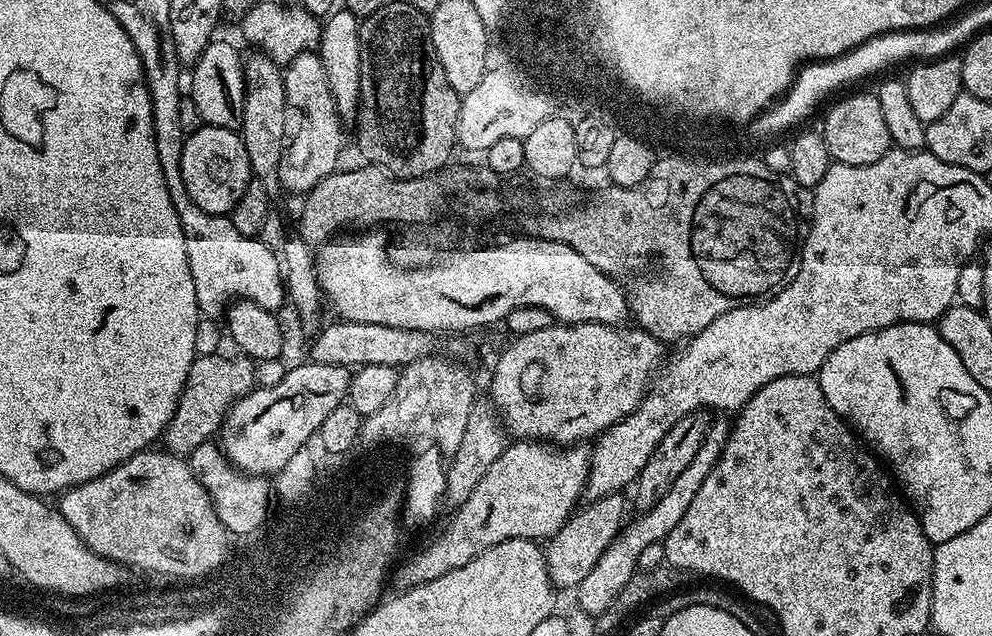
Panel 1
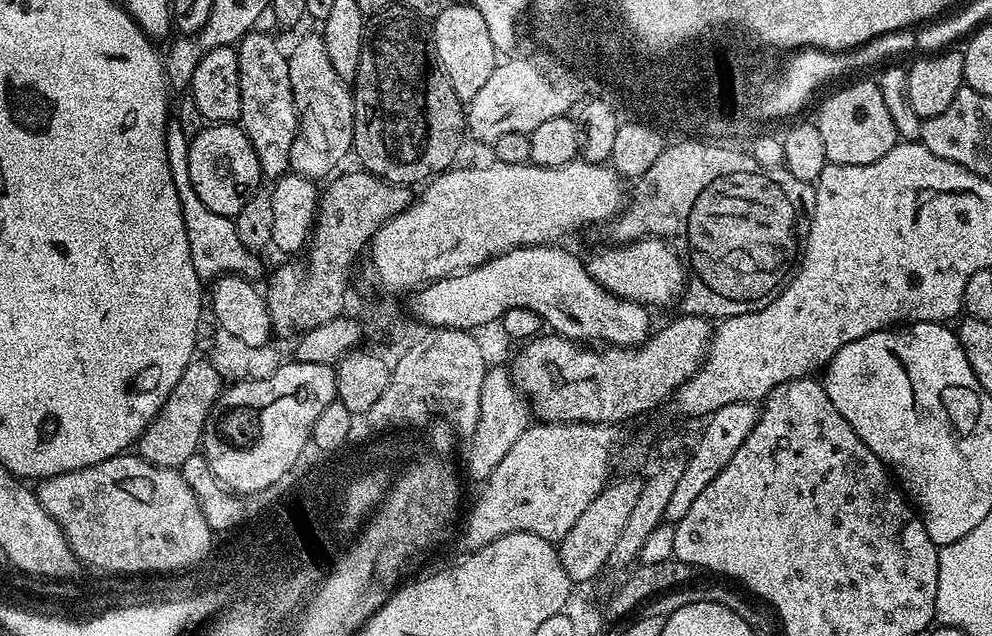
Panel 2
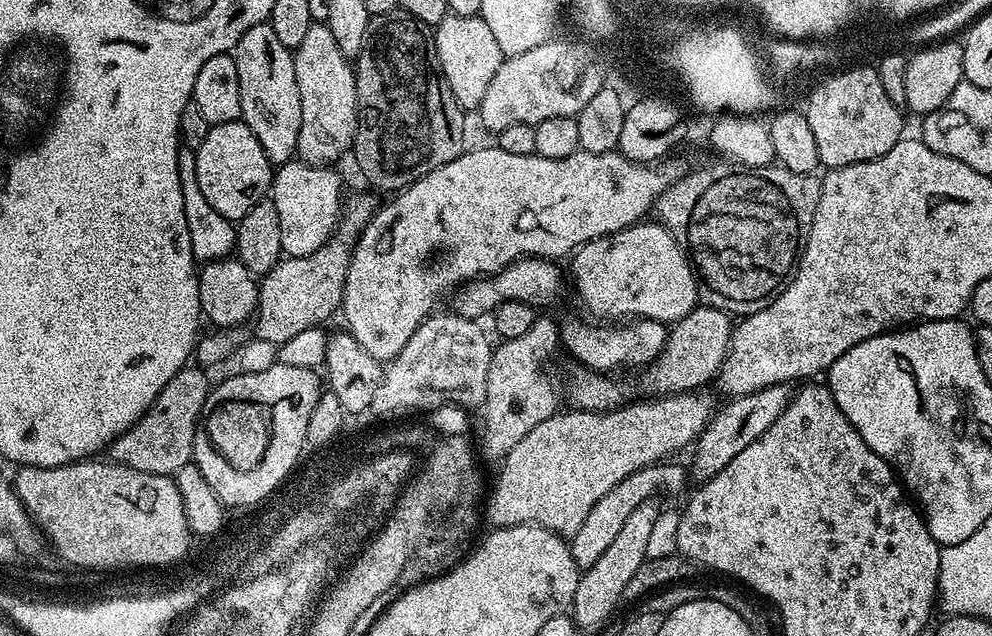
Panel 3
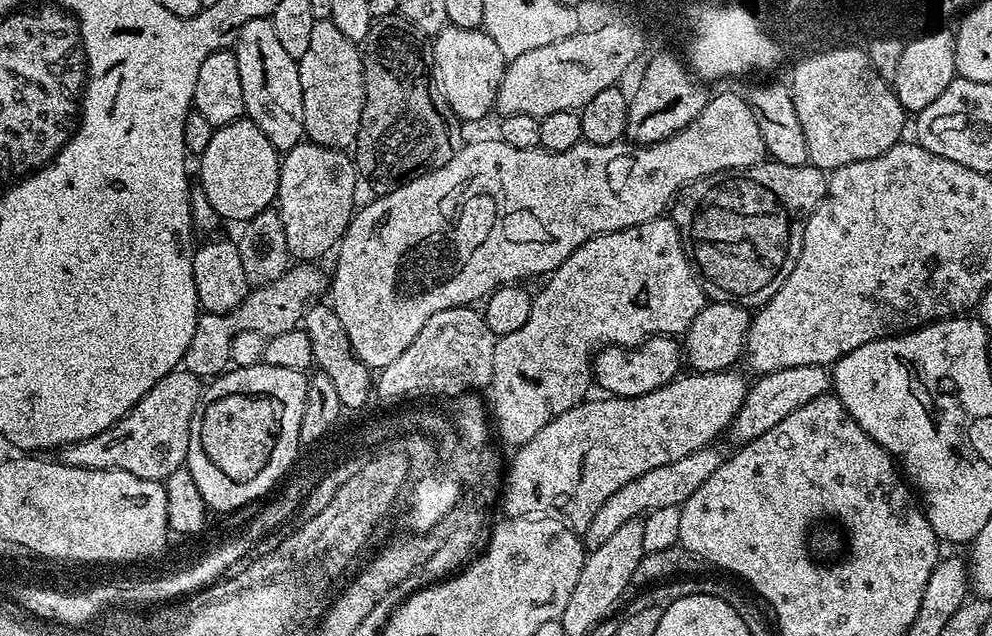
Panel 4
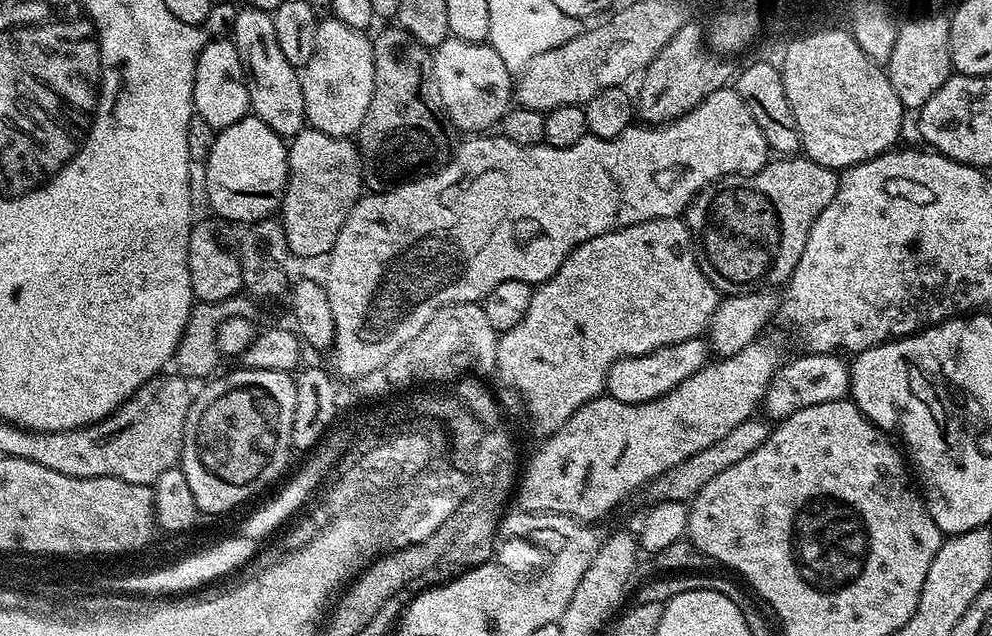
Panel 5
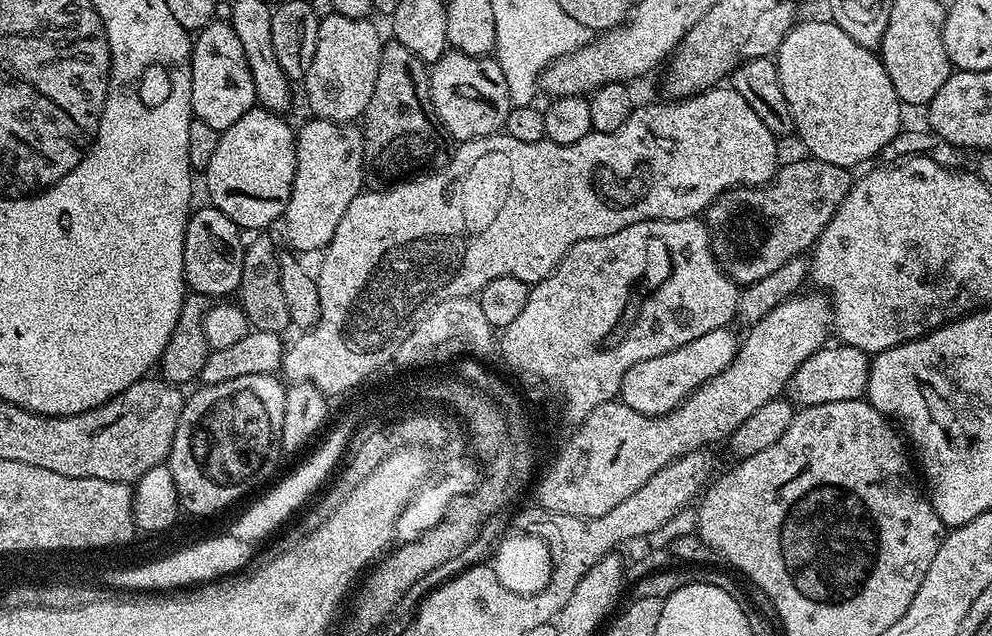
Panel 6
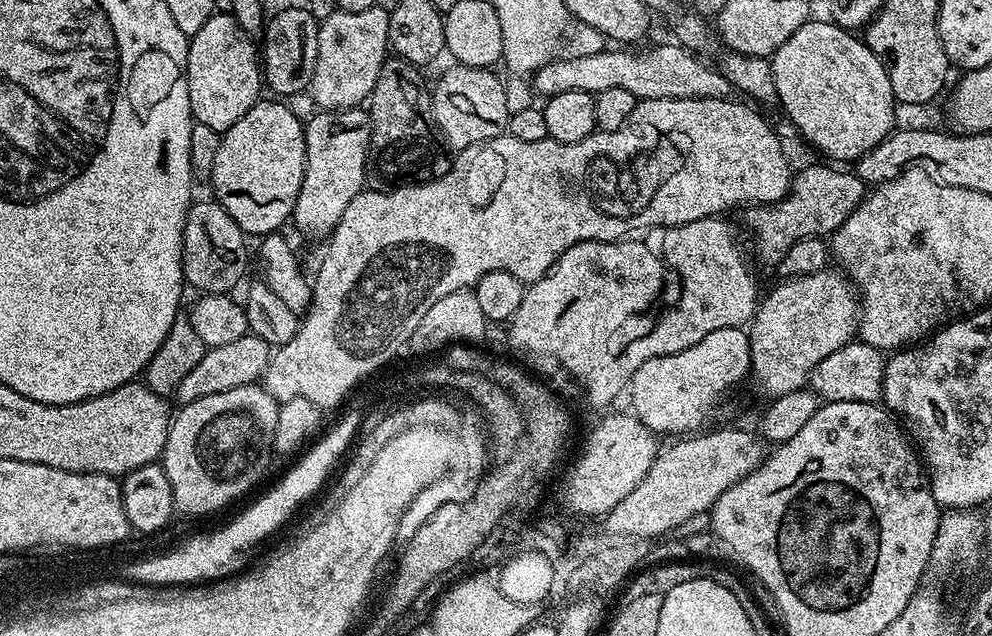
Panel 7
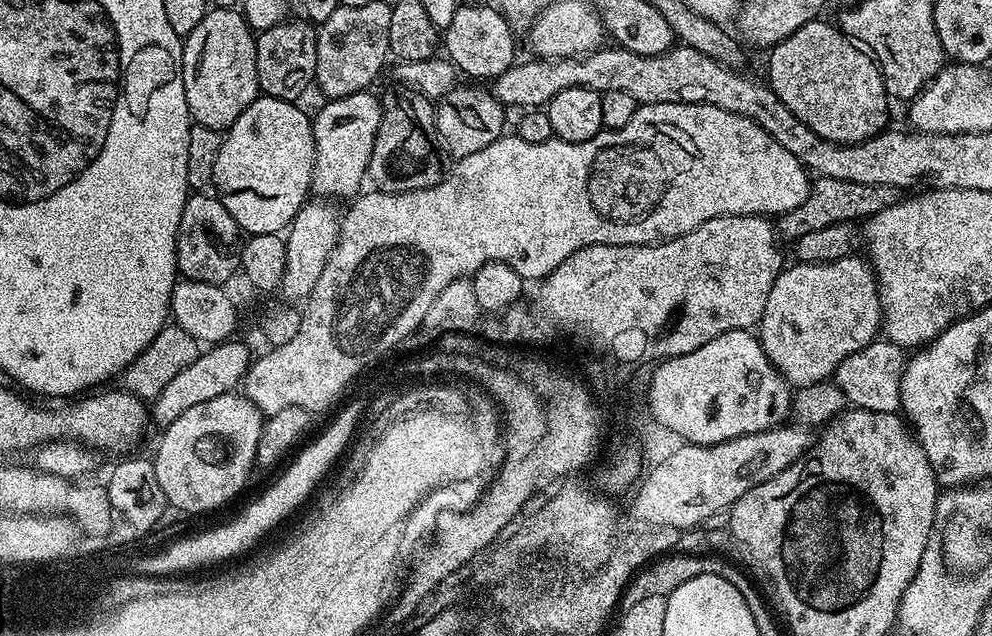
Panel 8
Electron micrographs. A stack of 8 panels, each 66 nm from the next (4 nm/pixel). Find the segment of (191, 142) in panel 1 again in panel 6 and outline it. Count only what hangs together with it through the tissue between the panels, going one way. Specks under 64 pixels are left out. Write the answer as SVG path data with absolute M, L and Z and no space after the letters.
M264 107L252 108L234 126L220 133L218 147L210 158L202 176L208 183L208 196L211 207L221 211L227 218L233 220L241 230L264 230L267 224L272 224L283 217L286 206L290 202L290 190L294 186L294 170L296 169L296 132L284 121L283 115L268 111Z

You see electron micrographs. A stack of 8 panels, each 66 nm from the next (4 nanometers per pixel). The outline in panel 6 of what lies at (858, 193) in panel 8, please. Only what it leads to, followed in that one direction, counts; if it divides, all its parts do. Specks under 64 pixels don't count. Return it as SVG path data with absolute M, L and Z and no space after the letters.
M803 158L792 160L781 167L767 184L759 186L741 186L724 192L708 207L706 223L717 241L725 240L730 247L736 248L736 261L730 267L730 275L737 285L747 286L774 274L778 266L786 266L790 258L804 256L815 245L816 240L826 230L826 222L834 218L842 198L853 186L854 176L842 166L830 166L830 162Z

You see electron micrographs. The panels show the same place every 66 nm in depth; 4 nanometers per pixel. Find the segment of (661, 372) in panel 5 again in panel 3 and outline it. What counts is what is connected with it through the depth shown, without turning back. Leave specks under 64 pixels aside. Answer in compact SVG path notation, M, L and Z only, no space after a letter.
M639 318L621 324L624 324L621 328L591 328L584 320L568 320L561 329L563 347L568 347L580 359L579 363L593 372L612 374L620 370L616 368L647 368L666 346L668 328L658 320Z

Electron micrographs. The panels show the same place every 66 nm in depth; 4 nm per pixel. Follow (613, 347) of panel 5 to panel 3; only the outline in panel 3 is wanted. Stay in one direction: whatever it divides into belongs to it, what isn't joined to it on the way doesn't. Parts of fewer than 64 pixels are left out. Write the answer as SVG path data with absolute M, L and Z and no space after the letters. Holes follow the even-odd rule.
M641 222L631 224L629 228L618 230L609 236L599 236L596 240L588 240L585 244L576 249L572 260L572 284L576 287L576 296L584 303L584 308L588 312L593 312L596 316L624 316L620 318L639 318L641 320L658 320L661 324L668 326L673 322L686 318L692 308L697 307L698 297L696 295L696 281L698 279L691 260L688 259L687 252L680 247L679 242L670 234L670 230L659 222ZM543 314L537 315L534 326L530 326L530 330L526 330L526 334L521 334L519 338L510 338L509 340L500 340L492 349L492 357L490 358L490 370L486 374L486 398L482 405L482 413L484 412L484 433L478 436L478 448L485 460L503 461L506 454L510 454L510 450L514 450L514 446L518 446L518 442L522 442L522 438L526 438L526 434L530 434L530 430L534 430L534 426L538 426L538 422L546 422L546 418L556 415L562 408L562 396L556 393L556 384L552 381L552 376L548 373L548 359L559 349L562 344L561 329L548 316Z

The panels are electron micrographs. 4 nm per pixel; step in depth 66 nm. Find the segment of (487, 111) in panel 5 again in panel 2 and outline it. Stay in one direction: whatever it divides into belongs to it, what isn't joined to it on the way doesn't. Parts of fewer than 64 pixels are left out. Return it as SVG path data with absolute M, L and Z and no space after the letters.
M448 2L431 21L430 27L436 60L445 78L450 82L457 98L461 102L469 102L489 81L490 74L493 74L498 65L498 53L490 38L486 21L483 20L475 3L452 4Z

